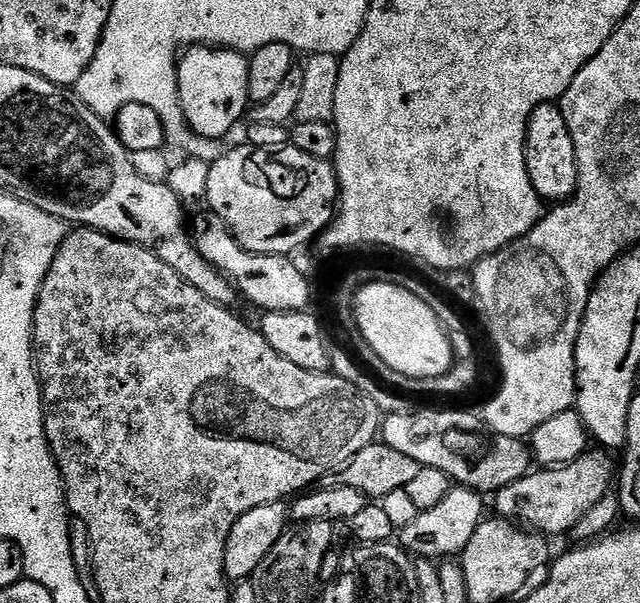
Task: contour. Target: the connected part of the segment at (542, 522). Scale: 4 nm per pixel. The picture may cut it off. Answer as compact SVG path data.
M593 448L566 466L534 469L524 478L515 480L515 484L497 491L495 495L496 513L500 517L508 518L514 524L520 523L522 527L542 536L550 536L549 534L568 535L575 528L575 524L579 524L579 520L583 520L586 512L595 508L595 504L599 504L599 500L603 500L603 496L610 493L612 486L609 485L612 482L614 485L615 482L615 468L613 472L613 462L608 457L612 458L604 449Z

